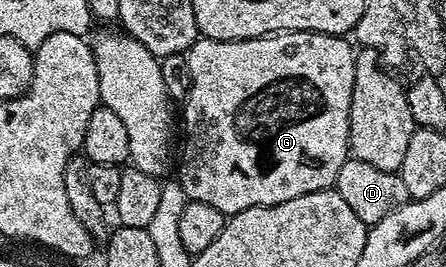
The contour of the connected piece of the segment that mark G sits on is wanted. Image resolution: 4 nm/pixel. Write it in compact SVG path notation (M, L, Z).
M278 32L272 36L261 36L257 40L206 40L198 38L187 53L189 65L191 66L191 86L189 94L183 101L185 107L185 149L179 152L179 172L181 168L181 177L179 183L185 191L186 201L194 200L195 202L207 202L207 206L215 206L225 217L233 216L243 210L251 210L259 206L275 206L283 202L291 202L291 198L299 198L299 194L311 194L324 188L333 188L339 178L339 166L343 166L345 160L350 159L349 154L349 115L351 114L351 90L355 86L355 48L348 44L345 36L329 36L326 32Z

